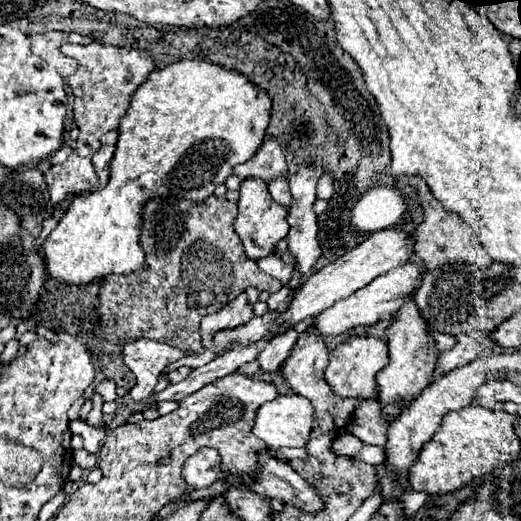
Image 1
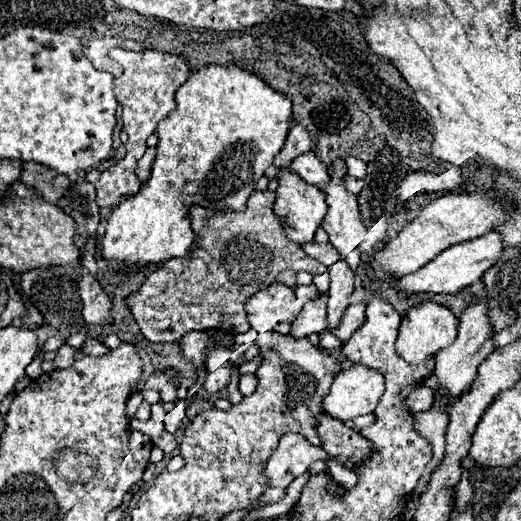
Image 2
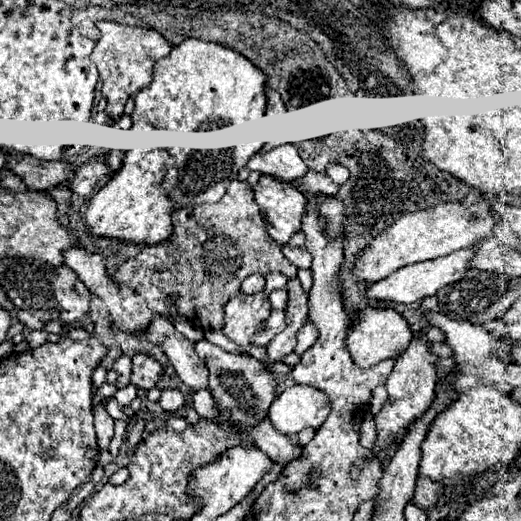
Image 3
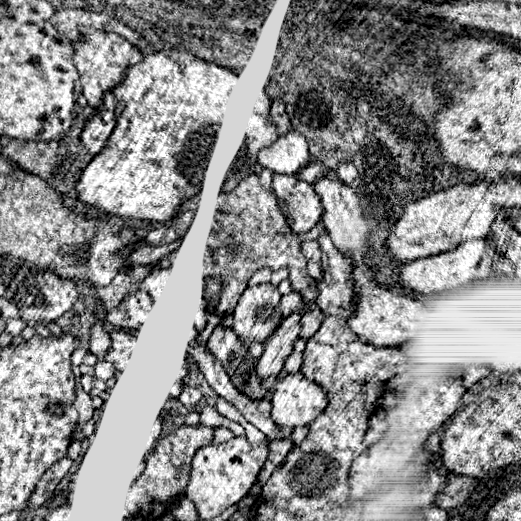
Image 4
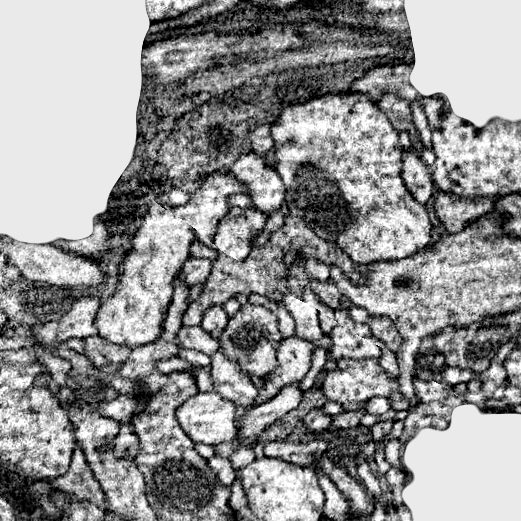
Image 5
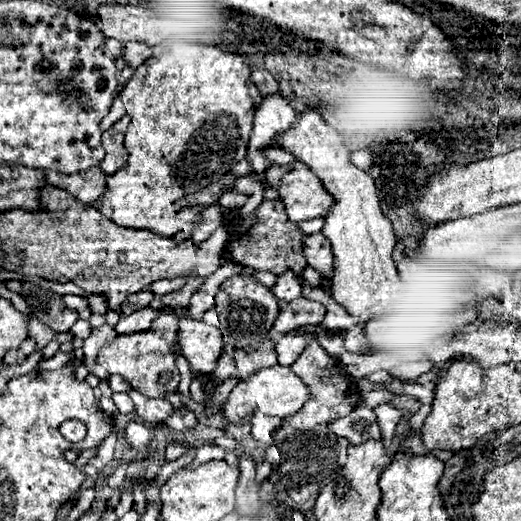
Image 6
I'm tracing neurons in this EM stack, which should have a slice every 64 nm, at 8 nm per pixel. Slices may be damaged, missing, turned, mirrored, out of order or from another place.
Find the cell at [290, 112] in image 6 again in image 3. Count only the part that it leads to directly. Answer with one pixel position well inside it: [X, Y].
[283, 163]

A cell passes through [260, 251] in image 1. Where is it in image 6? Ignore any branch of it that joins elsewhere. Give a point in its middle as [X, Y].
[304, 195]

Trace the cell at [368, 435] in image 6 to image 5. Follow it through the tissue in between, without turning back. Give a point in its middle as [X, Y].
[126, 446]

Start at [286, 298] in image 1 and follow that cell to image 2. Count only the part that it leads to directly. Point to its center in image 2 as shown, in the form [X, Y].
[342, 279]

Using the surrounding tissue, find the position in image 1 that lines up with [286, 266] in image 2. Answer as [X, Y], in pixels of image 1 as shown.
[244, 285]

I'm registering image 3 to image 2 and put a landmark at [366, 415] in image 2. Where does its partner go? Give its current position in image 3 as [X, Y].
[316, 429]

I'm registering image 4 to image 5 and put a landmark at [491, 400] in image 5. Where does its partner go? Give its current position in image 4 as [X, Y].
[14, 345]

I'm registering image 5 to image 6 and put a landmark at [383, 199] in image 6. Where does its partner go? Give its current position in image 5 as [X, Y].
[125, 224]

